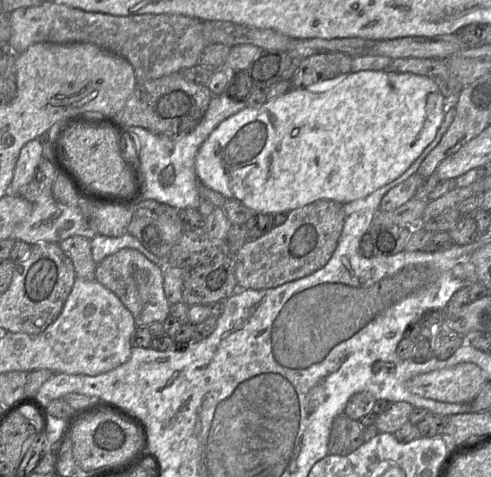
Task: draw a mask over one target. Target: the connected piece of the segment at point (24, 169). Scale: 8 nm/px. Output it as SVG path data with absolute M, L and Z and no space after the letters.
M33 139L23 146L15 166L9 193L22 194L22 191L32 181L36 169L43 158L41 140Z

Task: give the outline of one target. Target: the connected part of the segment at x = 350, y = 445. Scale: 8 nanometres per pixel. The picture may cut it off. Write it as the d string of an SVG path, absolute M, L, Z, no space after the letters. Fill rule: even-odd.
M345 412L337 415L331 426L328 440L328 452L335 455L348 455L363 442L363 427L358 420L354 420Z

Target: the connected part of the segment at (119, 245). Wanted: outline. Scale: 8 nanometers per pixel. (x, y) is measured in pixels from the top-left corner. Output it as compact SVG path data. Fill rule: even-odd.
M126 233L121 237L108 237L98 234L91 239L92 256L96 264L99 264L107 256L123 248L136 249L152 263L160 266L161 268L165 268L165 261L149 252L134 236L129 233Z

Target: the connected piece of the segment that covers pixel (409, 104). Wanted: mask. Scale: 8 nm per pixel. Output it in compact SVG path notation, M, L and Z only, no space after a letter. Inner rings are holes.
M365 70L360 72L351 72L347 75L342 75L335 77L333 79L329 79L328 82L334 82L334 80L338 80L339 83L335 87L325 90L320 93L311 92L308 89L293 89L285 95L277 97L272 100L268 100L263 106L258 108L247 107L235 115L230 116L229 118L222 121L209 135L206 141L200 147L198 154L195 159L195 171L199 182L204 185L205 187L214 190L216 192L221 193L226 199L235 199L240 201L246 207L252 209L255 212L265 213L270 215L275 215L281 212L291 212L297 208L301 208L306 206L310 203L313 203L318 200L332 200L336 202L340 202L342 204L347 204L349 202L362 199L376 191L377 189L389 184L390 182L394 181L398 177L400 177L411 165L412 163L421 155L424 149L435 139L437 131L443 122L446 113L446 98L441 93L439 86L435 81L426 77L420 76L412 73L400 73L394 72L391 70Z

